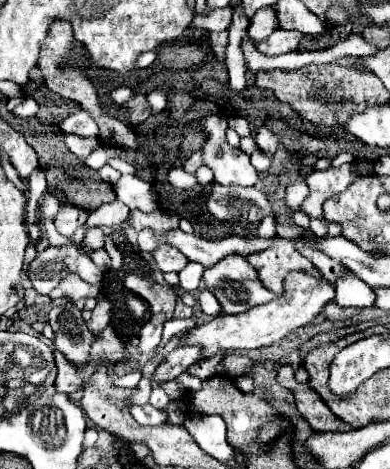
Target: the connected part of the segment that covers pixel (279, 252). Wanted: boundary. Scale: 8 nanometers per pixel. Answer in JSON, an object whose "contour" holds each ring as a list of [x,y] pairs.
{"contour":[[[278,235],[272,239],[272,245],[266,251],[252,253],[248,261],[256,269],[262,285],[276,295],[282,293],[282,281],[286,273],[290,271],[318,273],[318,269],[306,257],[302,257],[288,239]]]}

